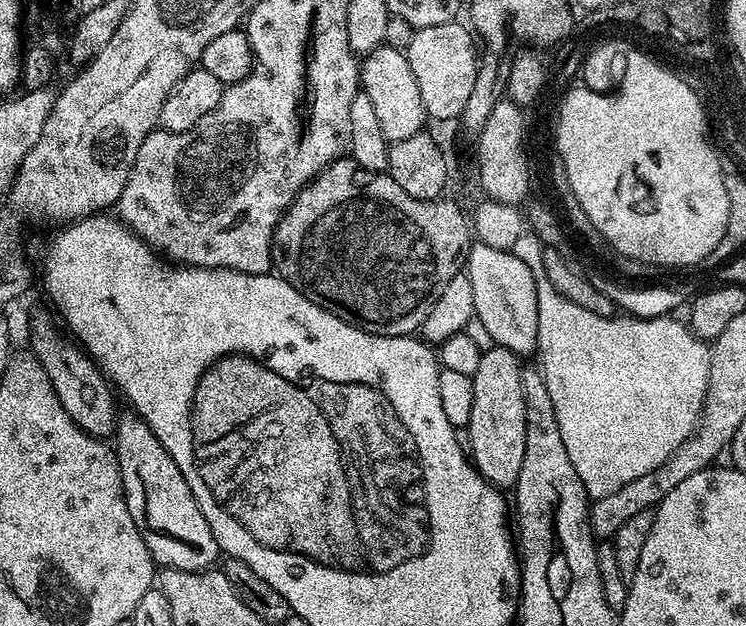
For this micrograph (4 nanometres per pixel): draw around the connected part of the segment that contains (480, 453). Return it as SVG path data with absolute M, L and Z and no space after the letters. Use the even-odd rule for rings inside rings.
M495 346L481 351L478 370L472 376L474 410L470 410L466 444L480 476L501 490L515 485L518 470L522 470L522 454L526 454L526 405L522 402L521 367L521 357L511 348Z

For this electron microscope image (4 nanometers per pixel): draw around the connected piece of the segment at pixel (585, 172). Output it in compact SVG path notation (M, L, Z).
M641 56L631 59L628 64L627 79L625 87L618 96L605 99L601 96L592 96L588 89L584 87L572 86L569 91L563 93L563 98L567 101L564 104L563 123L560 126L560 146L564 151L565 160L568 162L567 173L571 175L571 184L575 185L576 193L583 200L584 208L588 214L596 221L596 224L603 228L605 236L616 244L617 248L624 249L624 252L631 253L632 256L644 257L645 260L652 261L662 269L684 268L687 264L696 264L707 261L708 256L722 242L722 234L726 234L726 222L730 218L730 198L726 198L726 186L723 182L722 156L712 149L713 141L710 139L710 125L706 119L704 105L694 90L688 91L688 87L680 84L672 76L660 68L653 67L648 60L641 59Z

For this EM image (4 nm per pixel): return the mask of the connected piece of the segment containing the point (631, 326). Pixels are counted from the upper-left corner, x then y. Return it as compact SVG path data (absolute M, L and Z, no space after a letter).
M532 232L523 237L524 240L518 238L514 242L510 251L526 262L536 283L538 364L544 374L546 390L550 390L550 399L554 401L554 414L558 414L566 454L570 454L570 462L574 462L574 470L578 470L578 478L582 478L589 497L597 500L622 490L626 482L634 482L634 478L642 478L642 474L650 474L650 470L665 464L678 446L691 438L702 420L712 349L689 325L674 322L668 316L654 317L651 324L591 316L590 310L575 305L554 290L544 269L545 247L539 238Z

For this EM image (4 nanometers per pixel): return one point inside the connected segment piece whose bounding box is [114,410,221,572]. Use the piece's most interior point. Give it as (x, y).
(163, 507)

